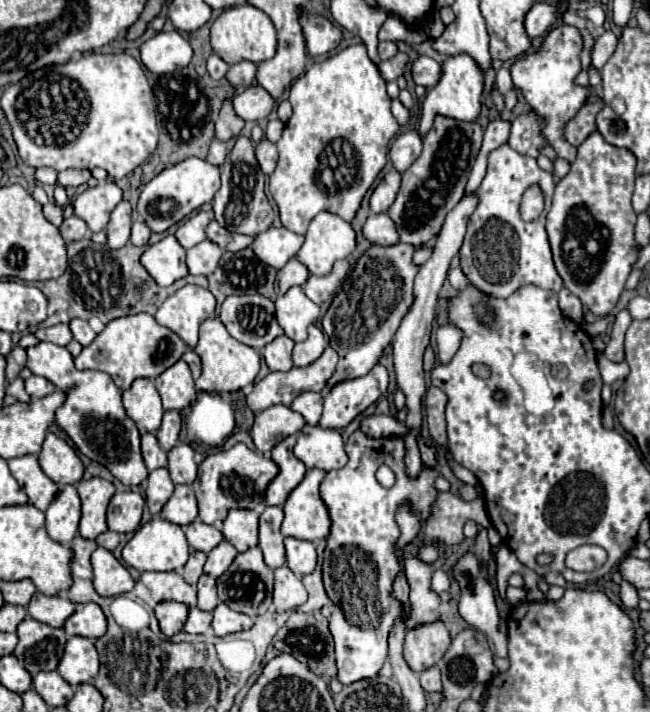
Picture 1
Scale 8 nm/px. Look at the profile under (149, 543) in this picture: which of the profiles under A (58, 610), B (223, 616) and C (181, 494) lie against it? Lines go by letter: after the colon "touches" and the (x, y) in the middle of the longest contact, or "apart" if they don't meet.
A: apart
B: apart
C: touches (171, 522)

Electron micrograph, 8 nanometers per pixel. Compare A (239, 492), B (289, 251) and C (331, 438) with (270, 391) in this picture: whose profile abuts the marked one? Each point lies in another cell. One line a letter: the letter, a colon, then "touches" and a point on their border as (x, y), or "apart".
A: apart
B: apart
C: apart

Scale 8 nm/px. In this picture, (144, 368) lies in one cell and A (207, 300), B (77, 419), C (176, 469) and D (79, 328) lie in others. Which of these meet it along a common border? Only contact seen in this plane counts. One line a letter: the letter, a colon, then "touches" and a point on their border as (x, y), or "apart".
A: touches (173, 331)
B: touches (98, 370)
C: apart
D: touches (91, 342)

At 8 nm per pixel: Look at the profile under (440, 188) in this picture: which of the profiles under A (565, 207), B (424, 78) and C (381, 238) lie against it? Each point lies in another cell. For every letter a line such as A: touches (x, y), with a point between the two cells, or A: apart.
A: apart
B: apart
C: touches (395, 225)

